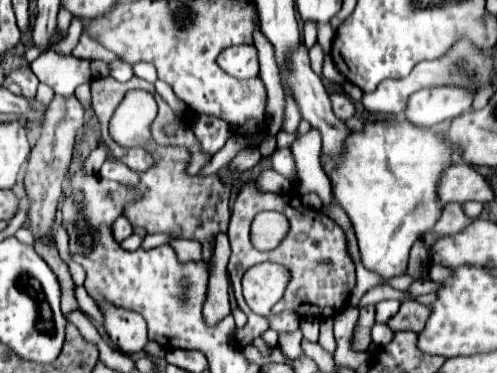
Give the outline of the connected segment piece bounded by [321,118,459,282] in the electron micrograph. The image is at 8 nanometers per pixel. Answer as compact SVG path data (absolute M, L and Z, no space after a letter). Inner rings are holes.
M391 118L391 120L377 120L365 122L363 130L351 130L349 142L345 142L345 150L341 158L321 158L327 178L331 178L335 202L345 210L349 216L361 252L361 262L367 270L379 274L383 282L403 276L409 262L409 250L423 232L435 226L437 218L441 216L441 202L437 198L437 184L441 178L443 168L453 164L459 158L459 150L447 144L441 134L417 128L409 120Z

